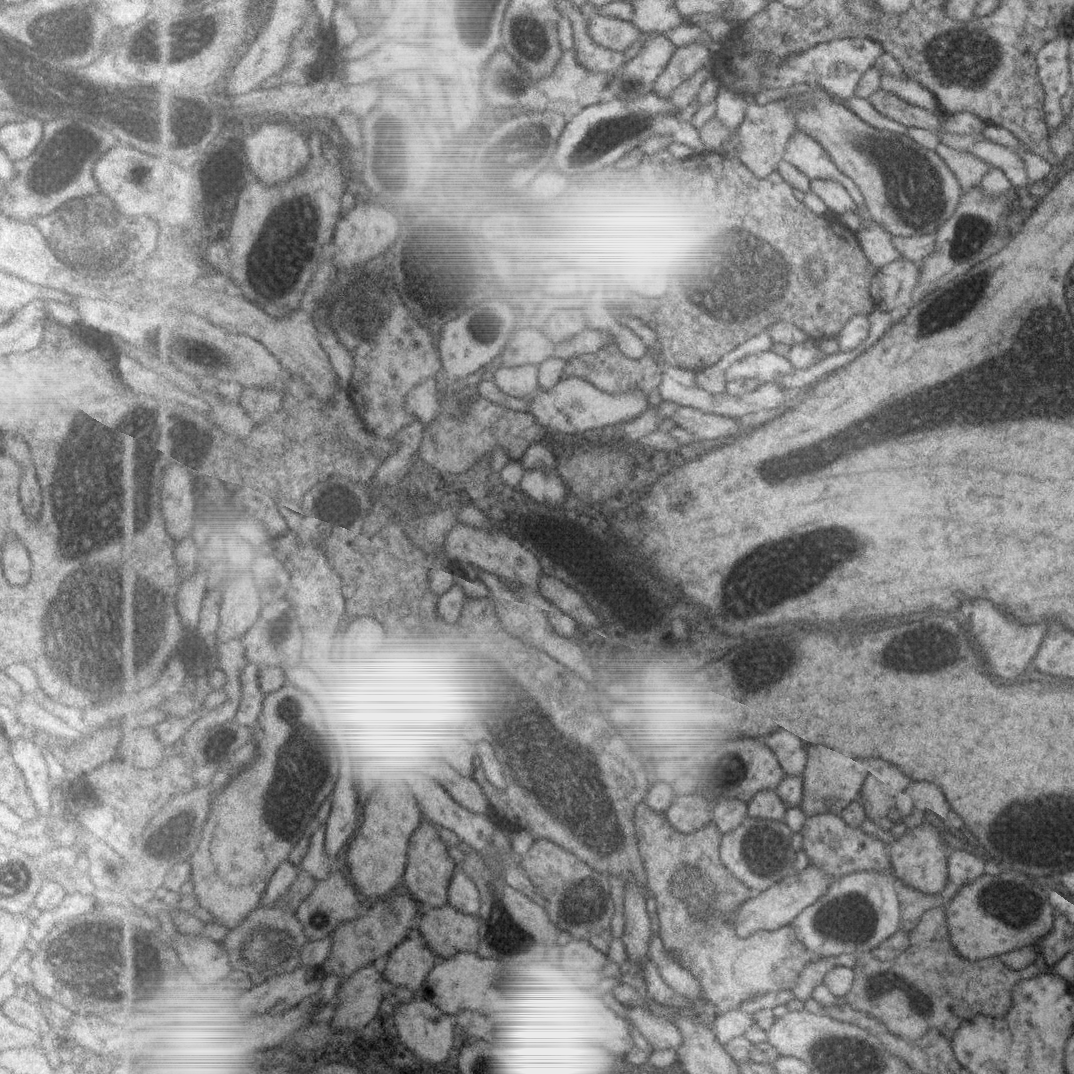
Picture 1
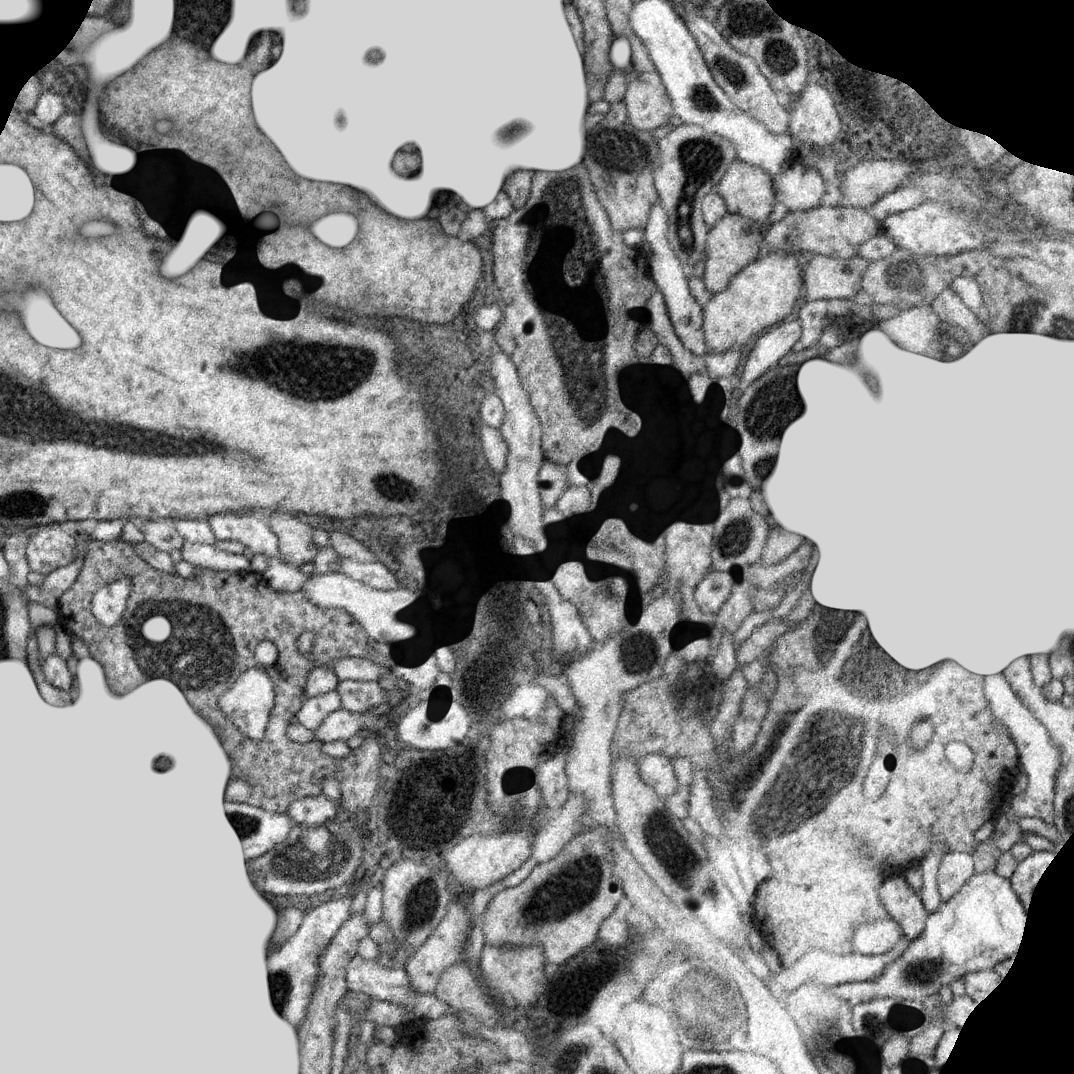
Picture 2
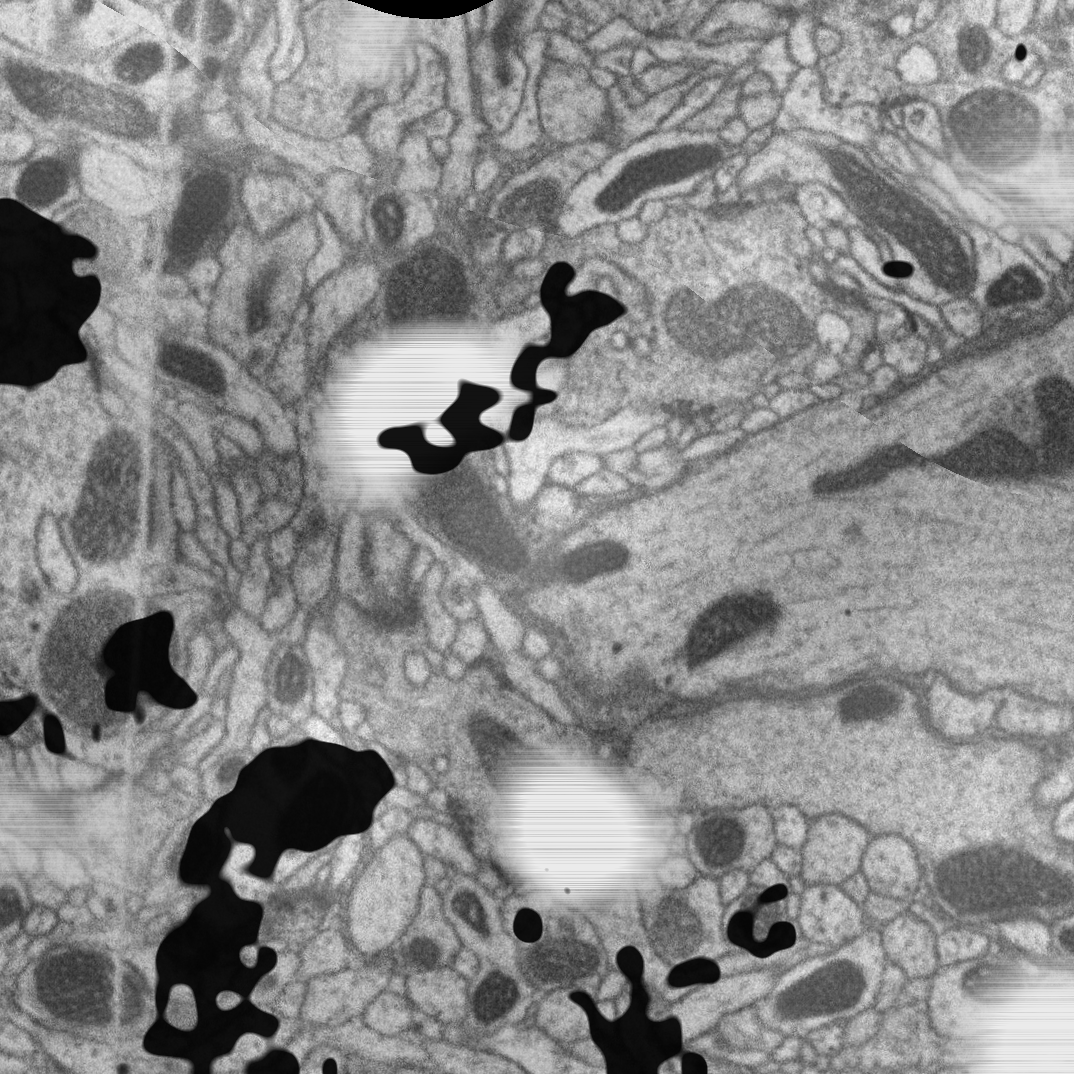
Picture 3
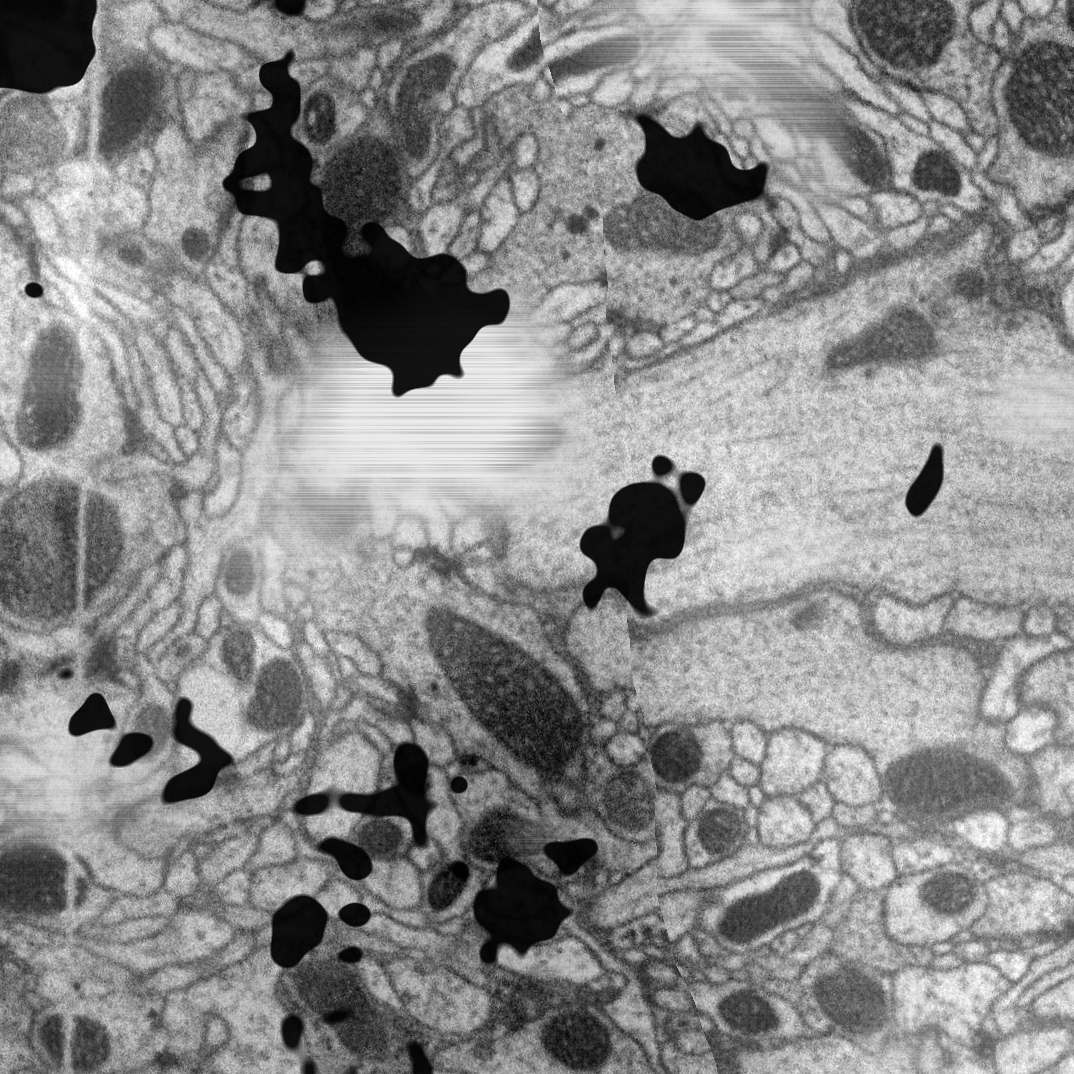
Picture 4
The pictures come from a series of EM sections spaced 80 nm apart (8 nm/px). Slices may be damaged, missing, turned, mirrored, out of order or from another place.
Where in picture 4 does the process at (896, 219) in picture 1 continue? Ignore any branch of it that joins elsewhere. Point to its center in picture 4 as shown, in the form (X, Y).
(852, 162)

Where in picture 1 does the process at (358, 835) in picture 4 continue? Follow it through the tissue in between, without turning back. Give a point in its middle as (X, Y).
(429, 870)

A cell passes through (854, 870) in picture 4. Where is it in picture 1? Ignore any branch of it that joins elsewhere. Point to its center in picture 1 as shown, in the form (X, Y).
(918, 861)

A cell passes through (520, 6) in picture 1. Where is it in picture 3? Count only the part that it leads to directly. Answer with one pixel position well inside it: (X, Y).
(570, 108)

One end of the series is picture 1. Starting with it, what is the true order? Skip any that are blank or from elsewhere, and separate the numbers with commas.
1, 2, 3, 4

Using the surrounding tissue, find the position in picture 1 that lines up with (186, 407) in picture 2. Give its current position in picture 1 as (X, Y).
(850, 480)

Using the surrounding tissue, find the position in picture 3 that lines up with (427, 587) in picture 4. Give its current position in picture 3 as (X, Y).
(480, 707)

